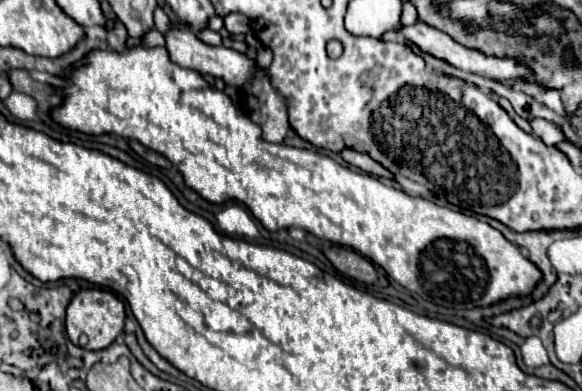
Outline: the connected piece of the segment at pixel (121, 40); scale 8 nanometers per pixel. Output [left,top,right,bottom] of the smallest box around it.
[107,21,127,51]

